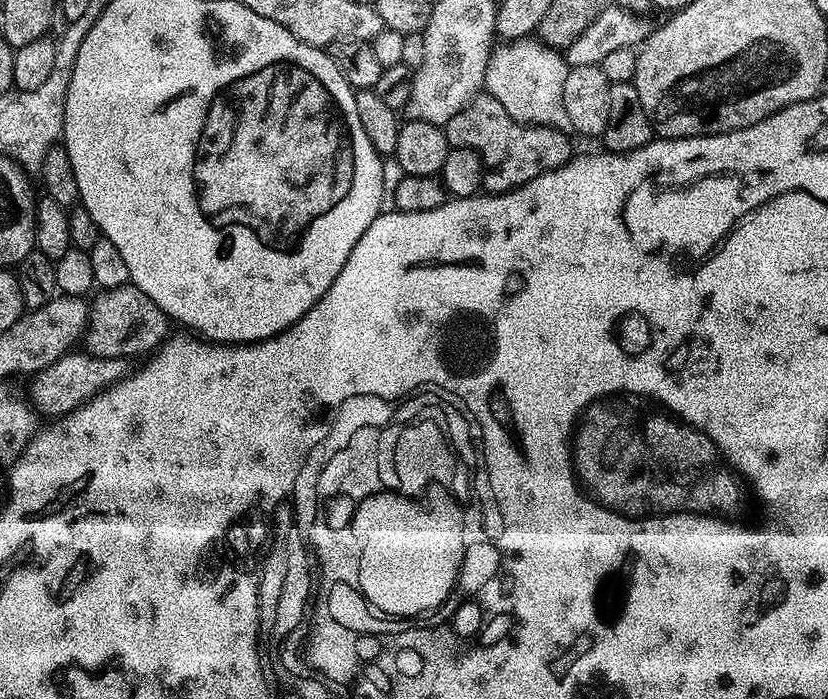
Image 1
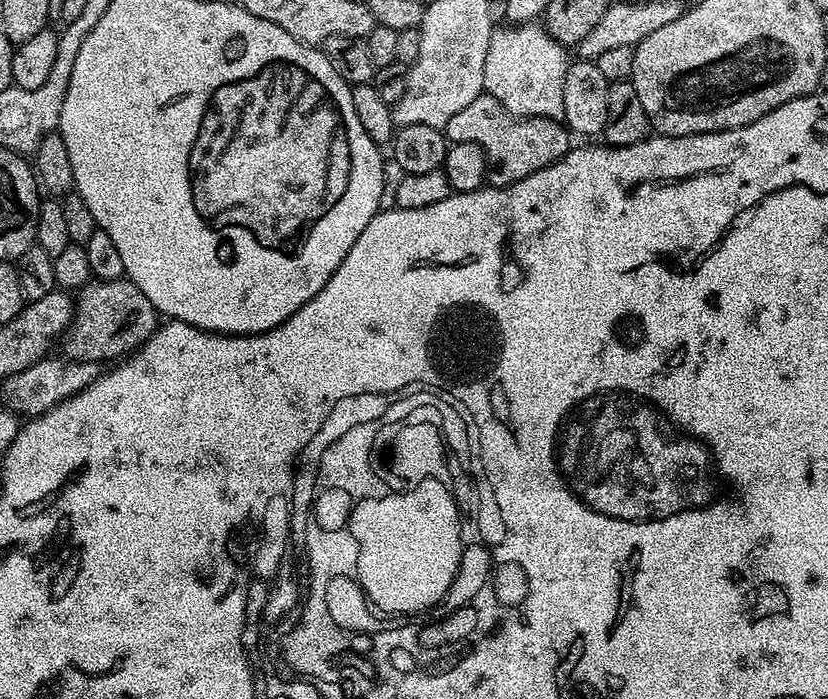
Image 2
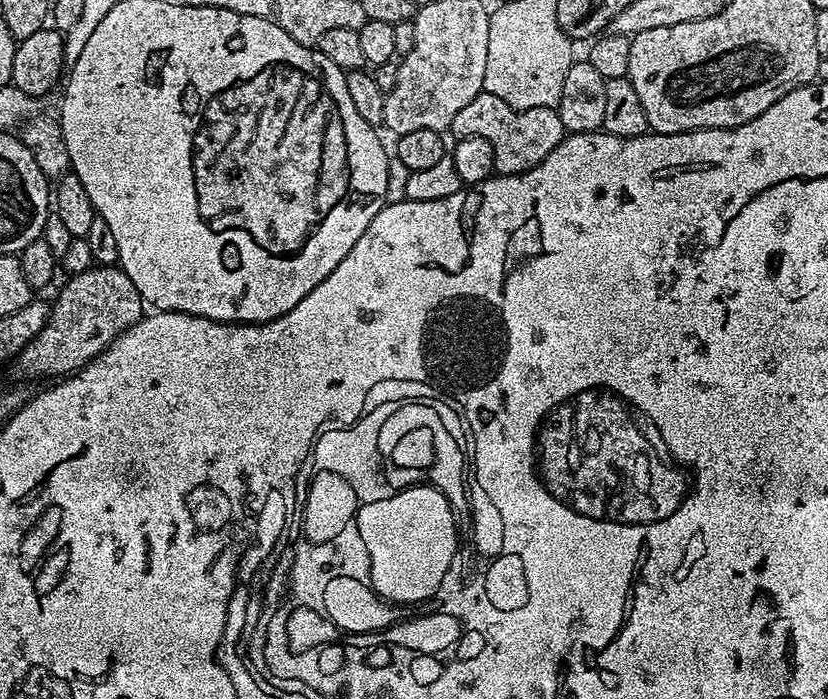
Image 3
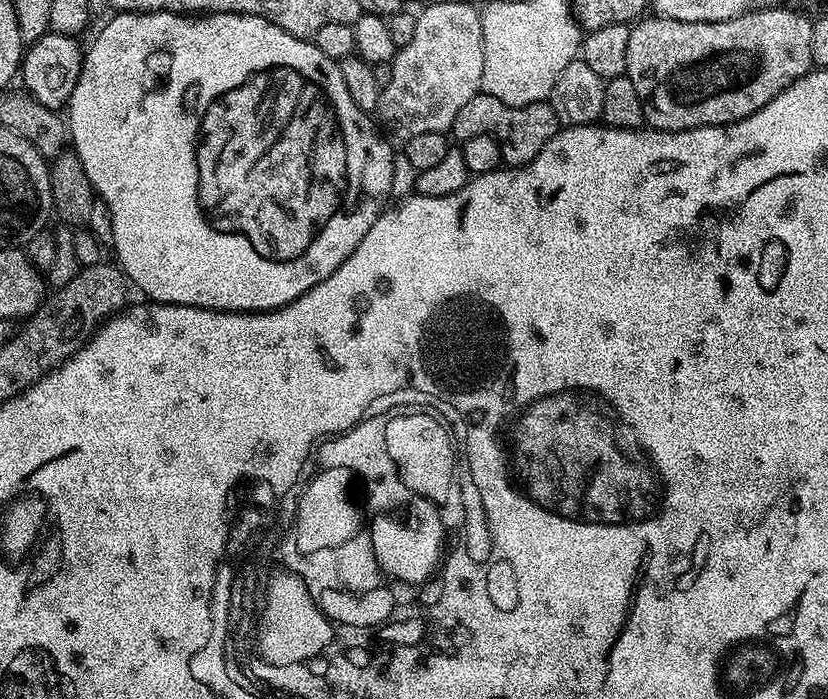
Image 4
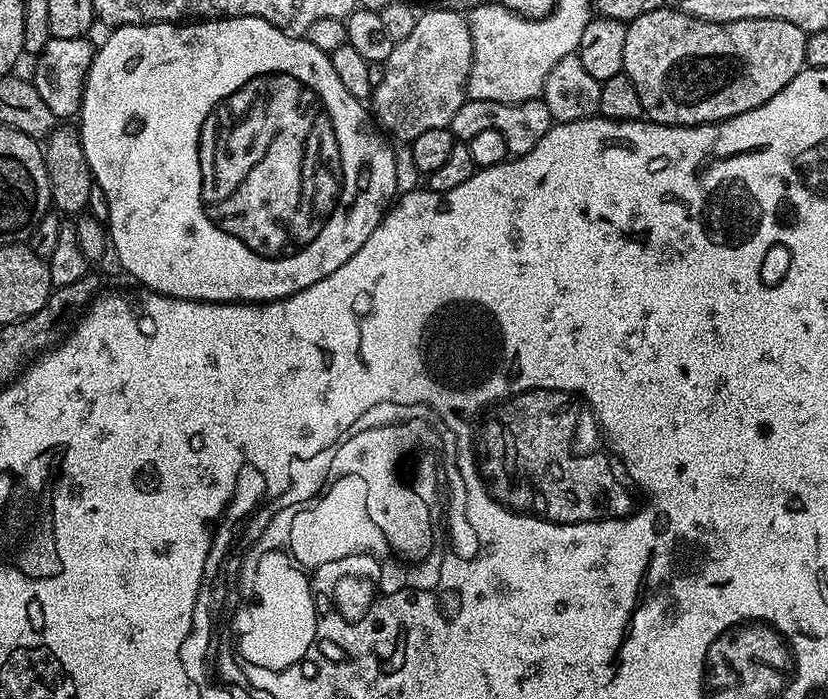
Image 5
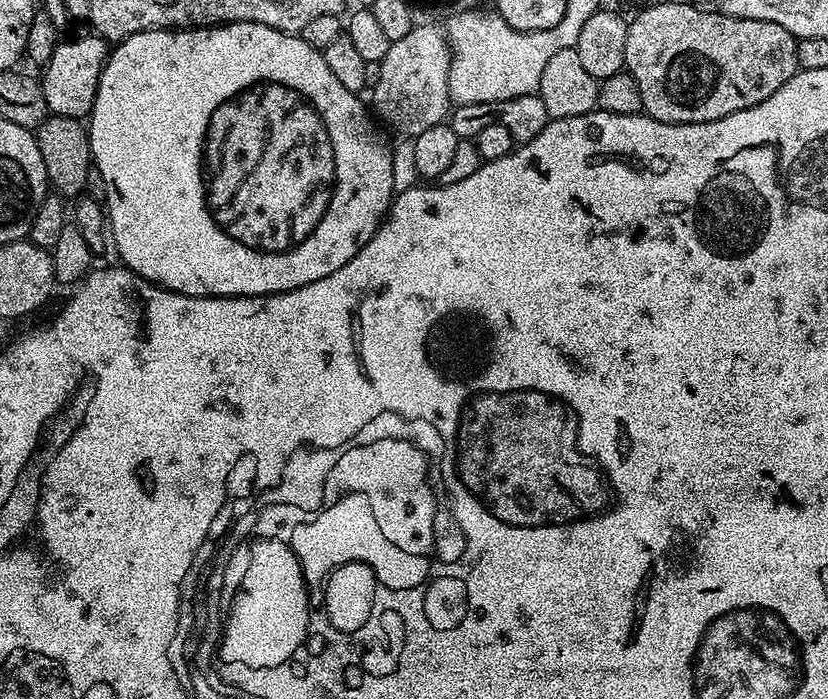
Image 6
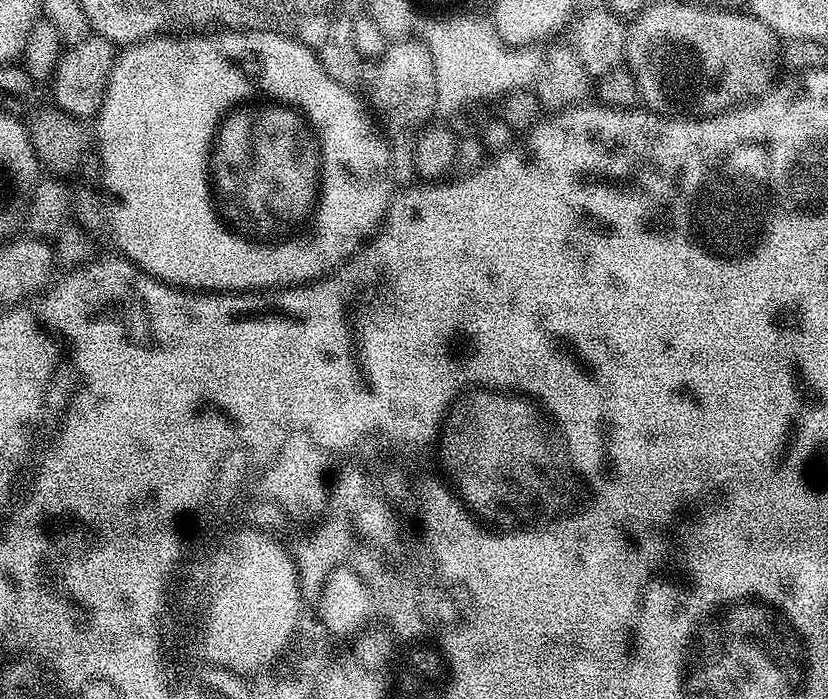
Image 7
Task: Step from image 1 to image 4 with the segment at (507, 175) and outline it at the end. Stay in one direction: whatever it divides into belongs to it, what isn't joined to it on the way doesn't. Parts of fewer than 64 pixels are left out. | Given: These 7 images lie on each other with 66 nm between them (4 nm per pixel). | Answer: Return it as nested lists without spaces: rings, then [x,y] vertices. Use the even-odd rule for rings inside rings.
[[[481,90],[474,98],[470,98],[470,102],[466,102],[466,106],[462,106],[462,110],[458,110],[458,118],[454,118],[450,132],[453,137],[456,135],[460,142],[478,134],[493,136],[500,147],[501,161],[508,166],[519,166],[529,164],[561,127],[551,103],[527,104],[515,108],[506,102],[498,102],[498,98]]]

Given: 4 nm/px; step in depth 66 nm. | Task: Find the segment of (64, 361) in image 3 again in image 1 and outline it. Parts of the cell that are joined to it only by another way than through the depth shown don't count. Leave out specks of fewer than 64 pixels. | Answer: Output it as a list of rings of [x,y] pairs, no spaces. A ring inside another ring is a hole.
[[[129,282],[117,288],[105,288],[90,308],[86,348],[94,356],[133,358],[143,352],[155,353],[169,339],[168,315],[141,288]]]

